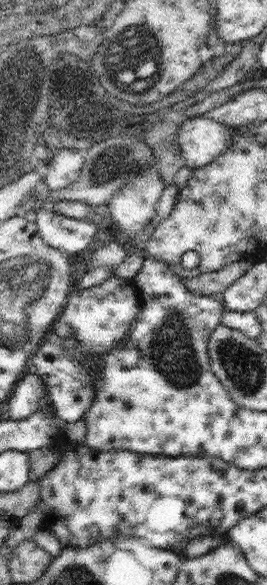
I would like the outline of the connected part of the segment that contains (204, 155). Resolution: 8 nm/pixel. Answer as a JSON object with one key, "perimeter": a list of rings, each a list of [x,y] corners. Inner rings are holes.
{"perimeter":[[[208,116],[192,117],[179,126],[177,145],[184,163],[191,170],[204,167],[220,153],[224,153],[234,139],[238,128],[230,128],[210,120]]]}

